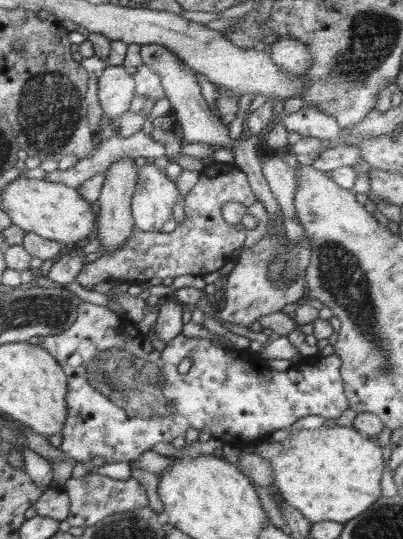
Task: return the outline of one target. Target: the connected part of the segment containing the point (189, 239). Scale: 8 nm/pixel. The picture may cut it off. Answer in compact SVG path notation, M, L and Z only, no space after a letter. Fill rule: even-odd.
M212 159L205 163L195 186L185 195L185 218L171 233L133 230L122 248L111 255L103 255L93 263L87 263L76 277L77 283L88 289L100 281L115 280L128 285L146 283L153 277L179 277L180 275L205 276L233 262L245 240L243 229L229 224L221 216L221 207L236 201L249 207L256 200L248 177L236 164L226 164Z

